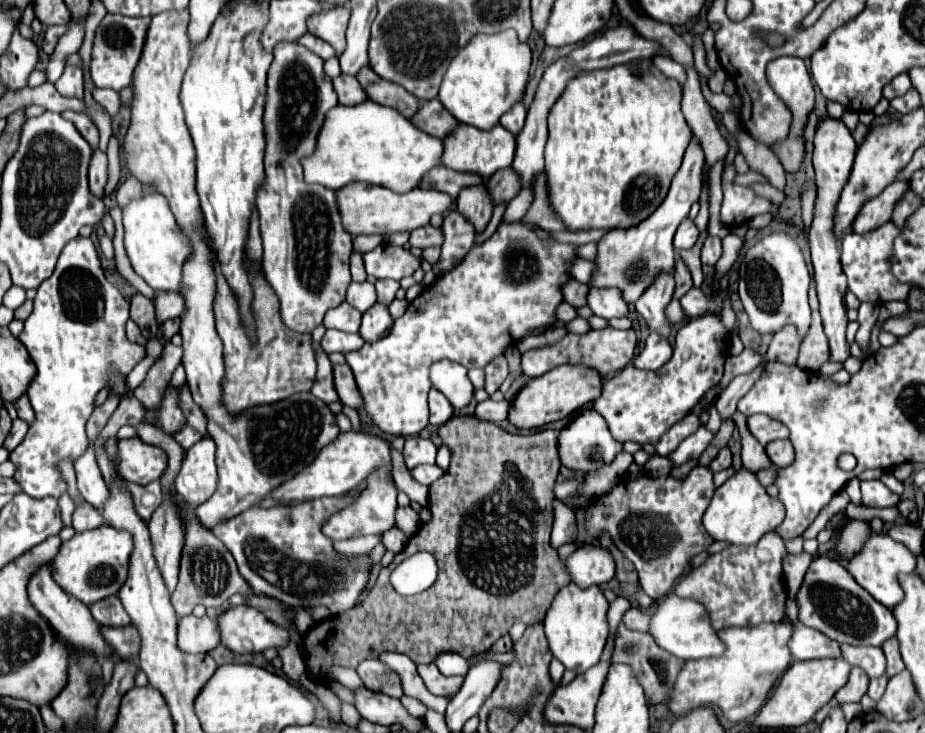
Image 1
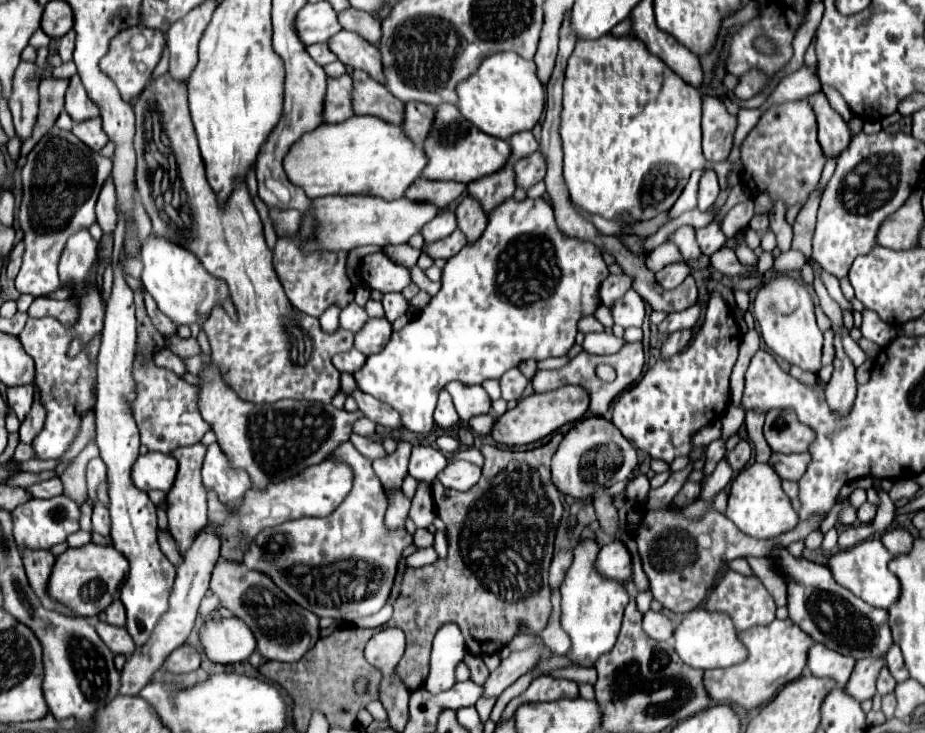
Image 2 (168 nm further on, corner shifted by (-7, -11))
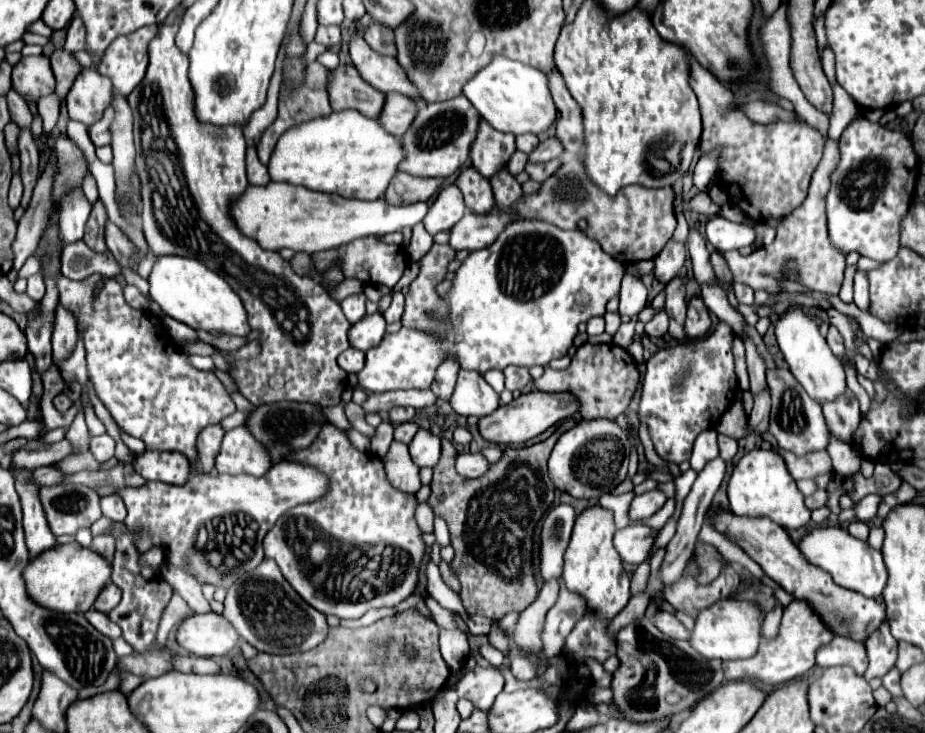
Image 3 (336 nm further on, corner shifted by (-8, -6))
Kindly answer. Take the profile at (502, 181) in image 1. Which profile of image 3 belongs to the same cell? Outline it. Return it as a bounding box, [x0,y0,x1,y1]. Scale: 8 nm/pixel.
[528,137,564,163]

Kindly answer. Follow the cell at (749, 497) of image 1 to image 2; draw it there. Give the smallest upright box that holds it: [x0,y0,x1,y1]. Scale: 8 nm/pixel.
[725,464,799,538]

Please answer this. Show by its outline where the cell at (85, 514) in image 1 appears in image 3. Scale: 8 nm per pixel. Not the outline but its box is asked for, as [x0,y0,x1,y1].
[100,495,126,521]

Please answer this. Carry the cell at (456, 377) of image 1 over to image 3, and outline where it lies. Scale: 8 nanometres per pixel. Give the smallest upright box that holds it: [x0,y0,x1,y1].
[450,371,500,417]

